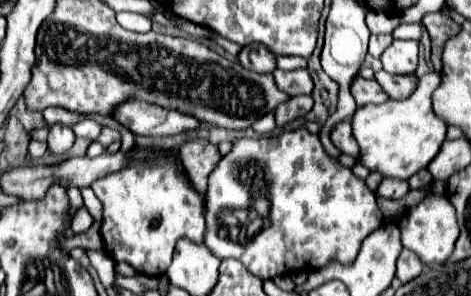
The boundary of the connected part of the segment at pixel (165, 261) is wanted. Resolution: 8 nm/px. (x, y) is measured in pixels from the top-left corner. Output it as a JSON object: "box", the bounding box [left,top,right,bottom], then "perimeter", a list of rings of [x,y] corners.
{"box":[91,149,205,277],"perimeter":[[[153,149],[157,159],[147,165],[133,163],[125,169],[97,179],[91,189],[103,203],[101,237],[107,255],[115,263],[129,263],[137,273],[157,277],[171,265],[175,241],[187,237],[203,243],[205,195],[197,193],[187,175],[177,167],[177,153],[167,149]]]}

